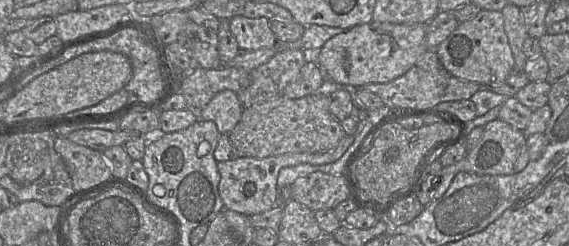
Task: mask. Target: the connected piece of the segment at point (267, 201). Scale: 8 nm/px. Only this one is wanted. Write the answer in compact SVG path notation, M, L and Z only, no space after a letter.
M346 135L335 148L323 153L286 153L266 158L238 157L234 160L217 162L220 174L218 191L224 208L245 216L253 216L272 209L278 204L277 178L282 168L299 164L333 163L342 157L353 141L354 135Z

